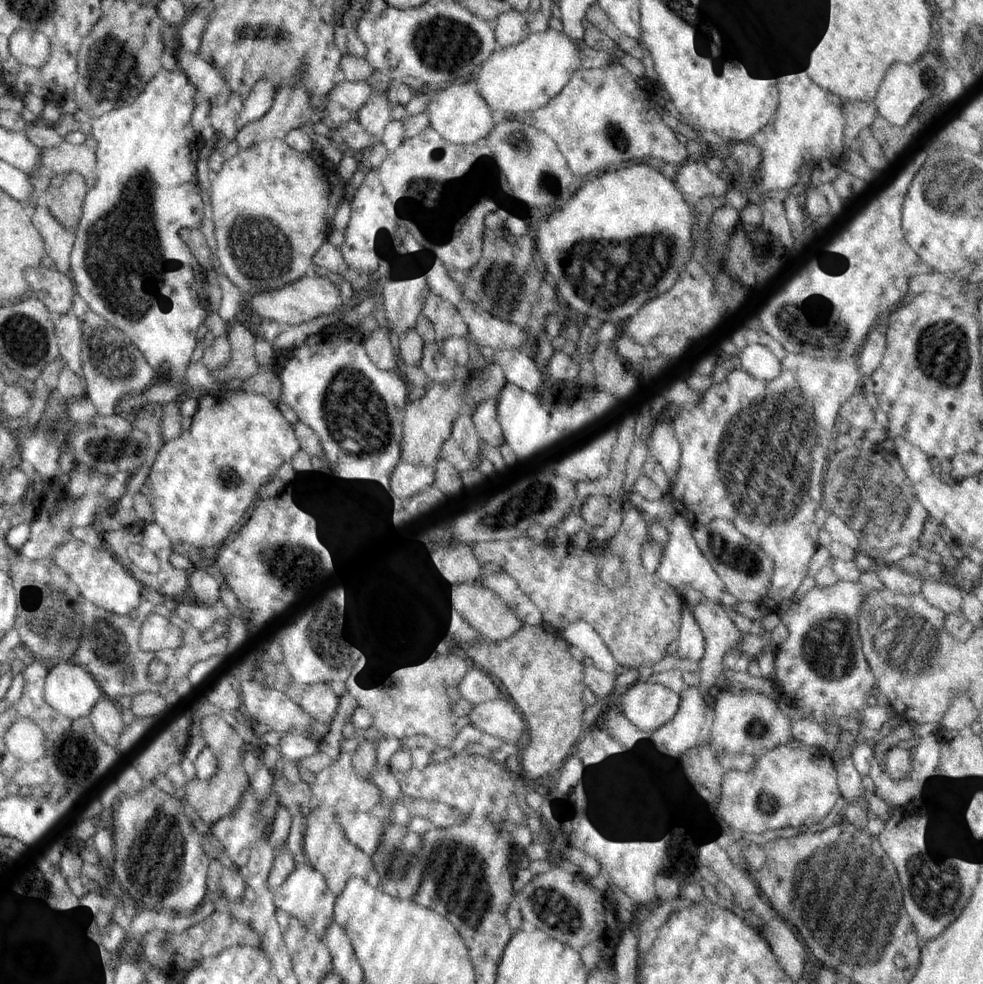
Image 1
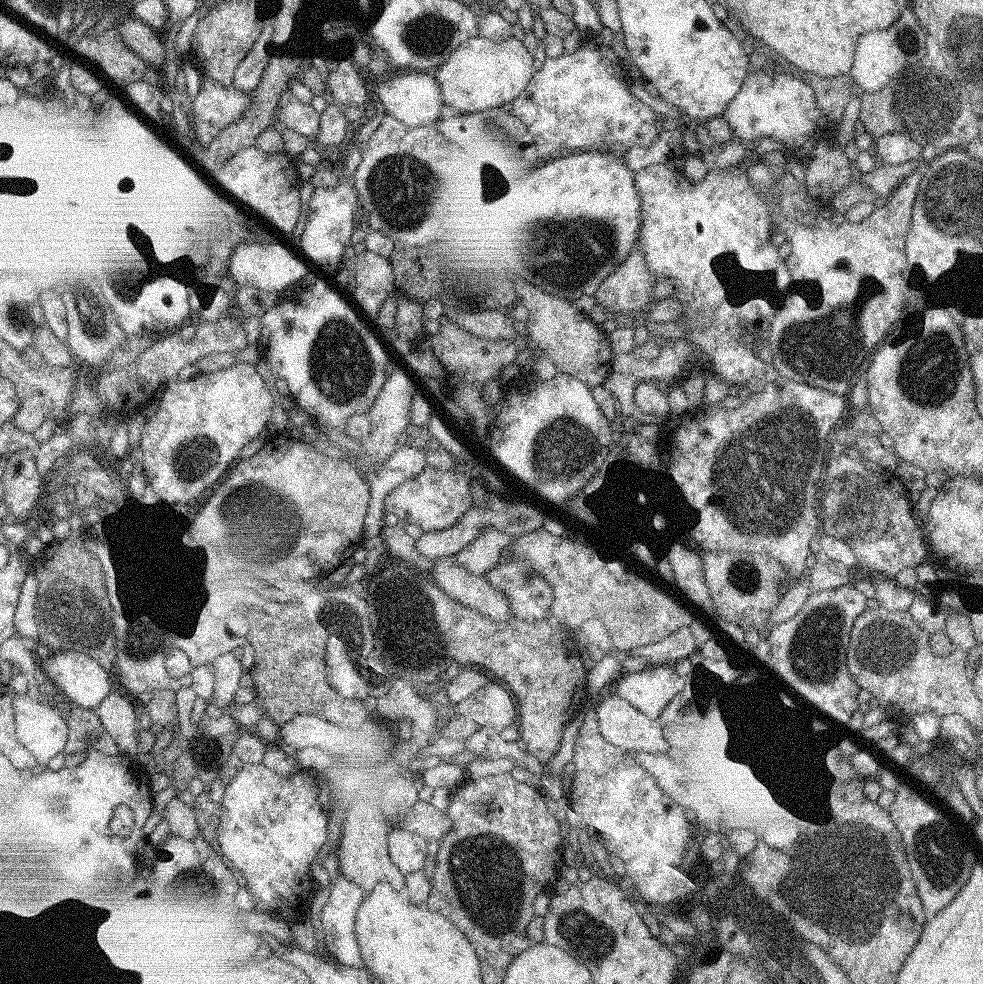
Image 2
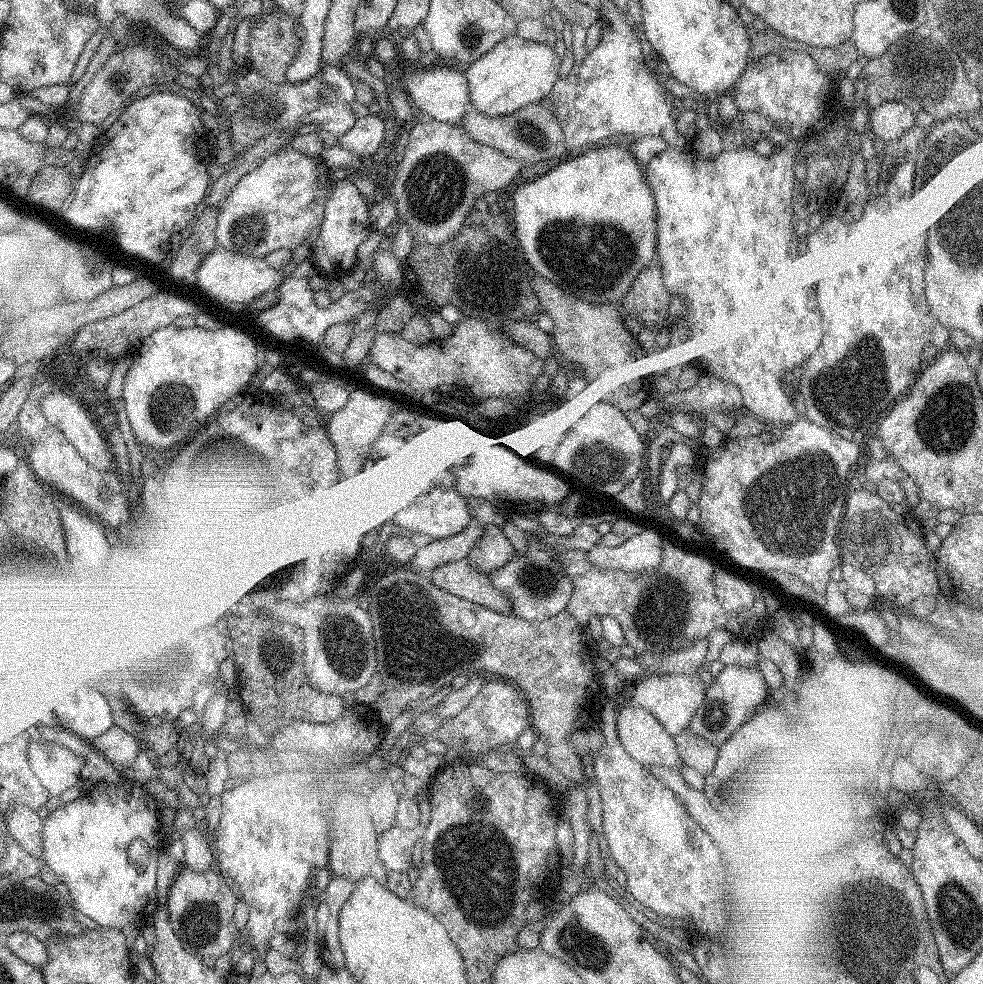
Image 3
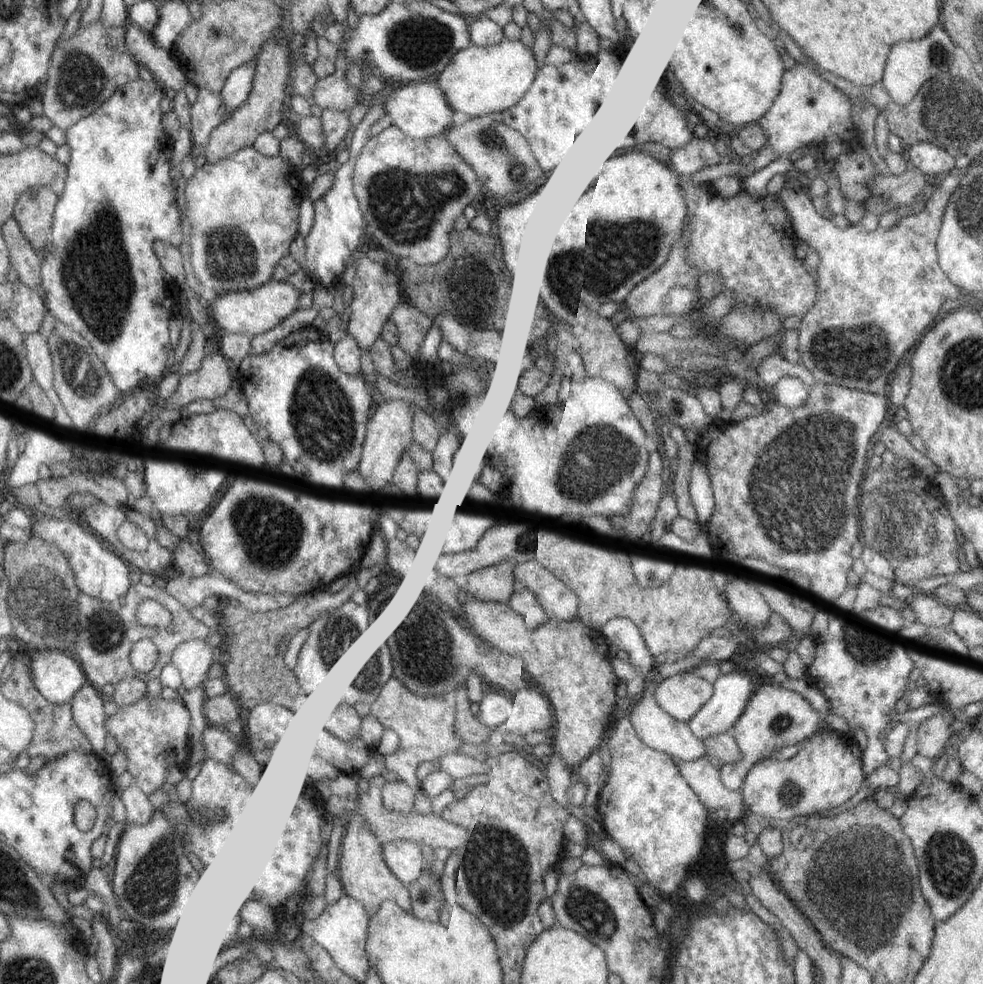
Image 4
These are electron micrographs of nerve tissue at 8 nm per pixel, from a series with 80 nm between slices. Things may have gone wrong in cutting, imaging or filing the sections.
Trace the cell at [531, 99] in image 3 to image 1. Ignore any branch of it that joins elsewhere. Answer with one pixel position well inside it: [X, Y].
[522, 78]

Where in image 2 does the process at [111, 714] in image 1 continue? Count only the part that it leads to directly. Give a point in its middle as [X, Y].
[120, 722]

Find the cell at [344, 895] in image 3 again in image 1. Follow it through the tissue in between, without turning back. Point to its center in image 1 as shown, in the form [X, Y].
[307, 895]

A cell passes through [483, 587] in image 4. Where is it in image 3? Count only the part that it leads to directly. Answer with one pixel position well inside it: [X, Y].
[491, 553]

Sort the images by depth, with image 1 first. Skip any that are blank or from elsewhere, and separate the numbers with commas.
1, 4, 2, 3

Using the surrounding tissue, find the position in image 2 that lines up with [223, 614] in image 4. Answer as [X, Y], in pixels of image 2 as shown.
[247, 623]

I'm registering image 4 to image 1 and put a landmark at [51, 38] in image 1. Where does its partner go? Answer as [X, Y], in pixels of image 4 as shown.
[20, 43]

